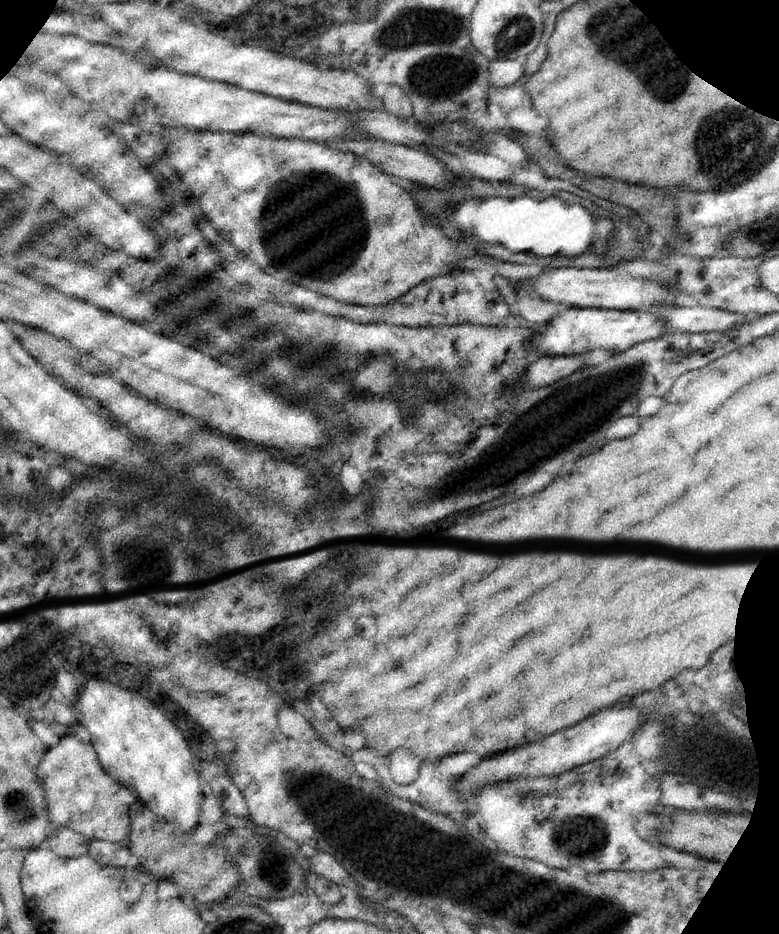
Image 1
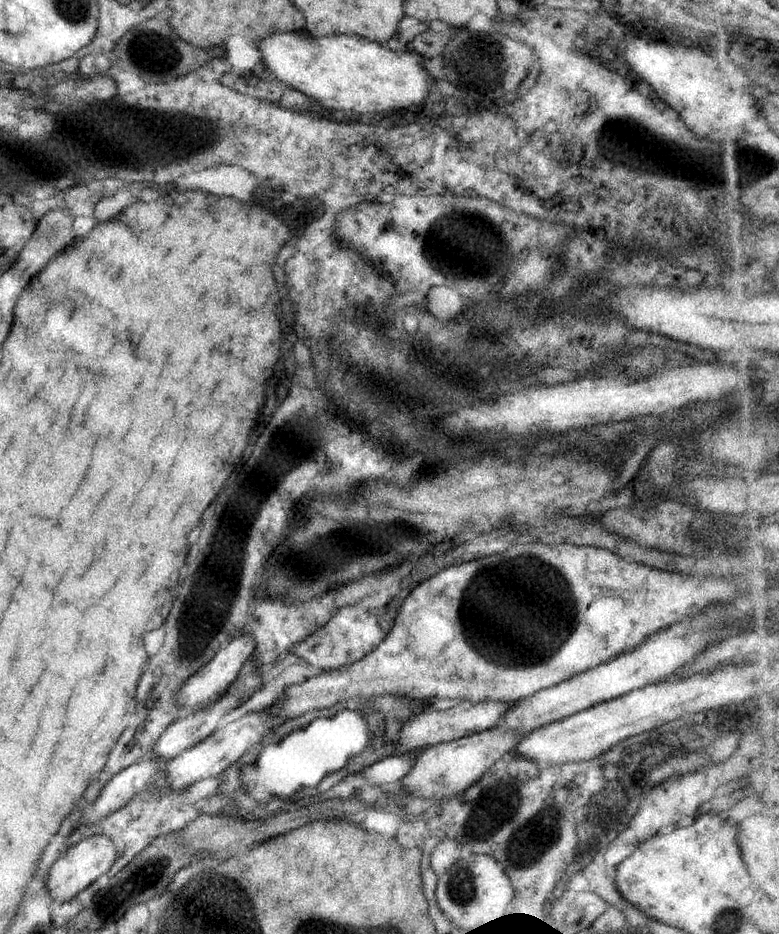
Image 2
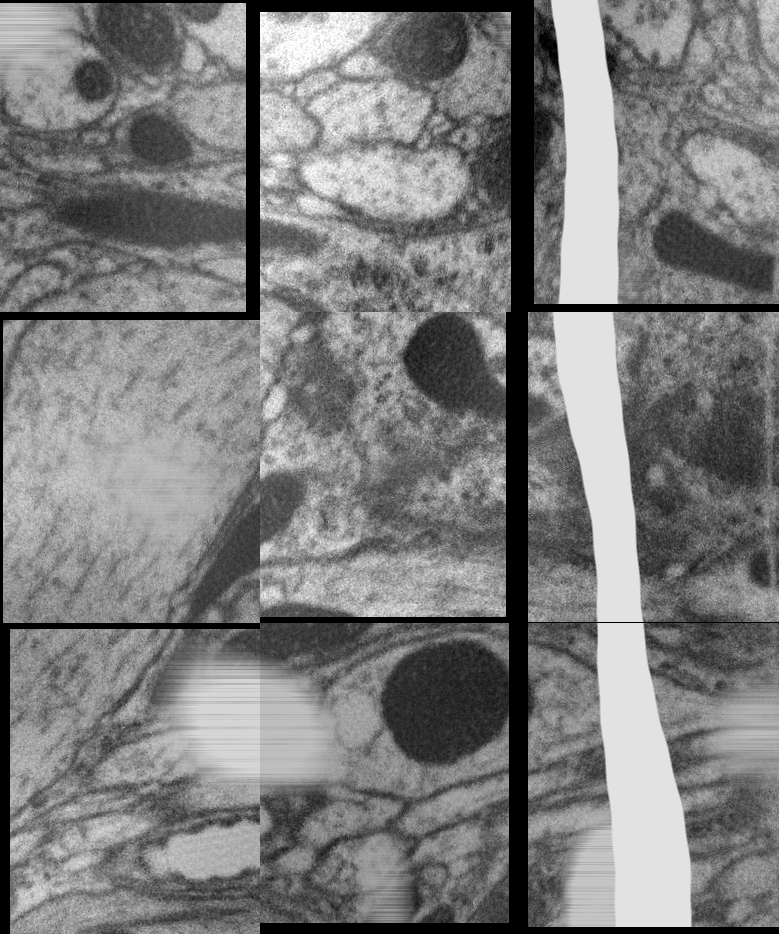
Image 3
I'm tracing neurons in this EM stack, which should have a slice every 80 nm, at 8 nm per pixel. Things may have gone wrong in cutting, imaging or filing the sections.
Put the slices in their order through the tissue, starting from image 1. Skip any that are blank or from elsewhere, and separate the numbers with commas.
1, 2, 3

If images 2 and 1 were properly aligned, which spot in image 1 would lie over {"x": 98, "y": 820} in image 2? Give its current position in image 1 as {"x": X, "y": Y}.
{"x": 772, "y": 307}

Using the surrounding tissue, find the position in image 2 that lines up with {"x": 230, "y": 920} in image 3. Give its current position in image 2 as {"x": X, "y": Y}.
{"x": 297, "y": 833}

